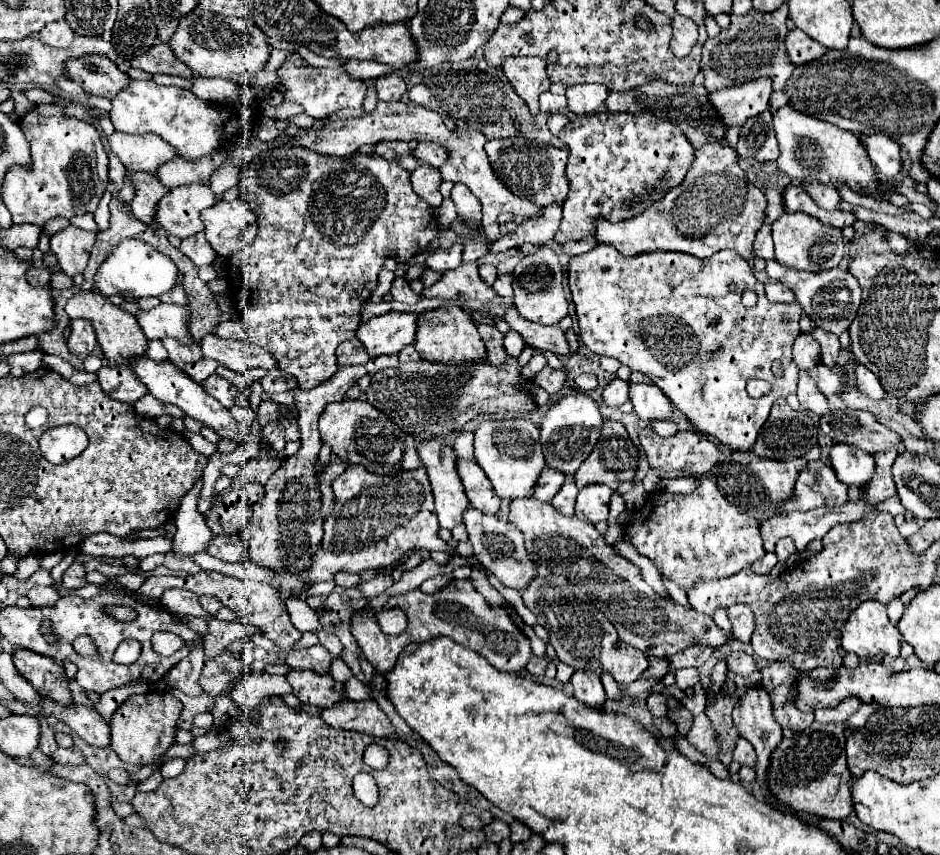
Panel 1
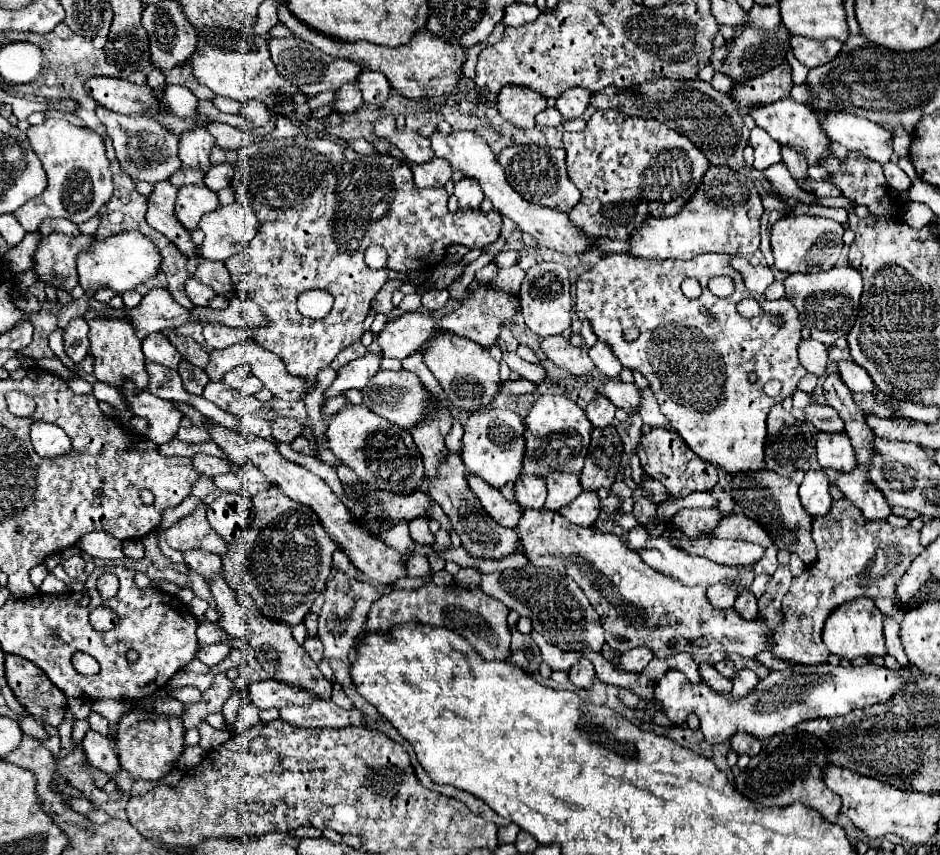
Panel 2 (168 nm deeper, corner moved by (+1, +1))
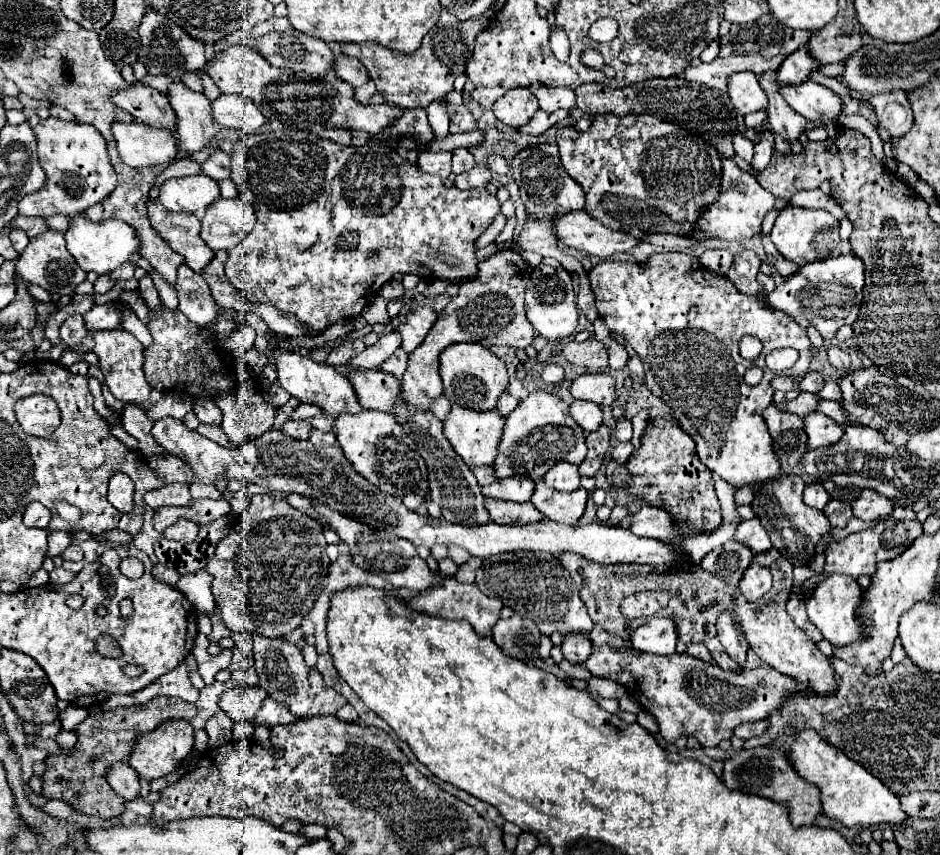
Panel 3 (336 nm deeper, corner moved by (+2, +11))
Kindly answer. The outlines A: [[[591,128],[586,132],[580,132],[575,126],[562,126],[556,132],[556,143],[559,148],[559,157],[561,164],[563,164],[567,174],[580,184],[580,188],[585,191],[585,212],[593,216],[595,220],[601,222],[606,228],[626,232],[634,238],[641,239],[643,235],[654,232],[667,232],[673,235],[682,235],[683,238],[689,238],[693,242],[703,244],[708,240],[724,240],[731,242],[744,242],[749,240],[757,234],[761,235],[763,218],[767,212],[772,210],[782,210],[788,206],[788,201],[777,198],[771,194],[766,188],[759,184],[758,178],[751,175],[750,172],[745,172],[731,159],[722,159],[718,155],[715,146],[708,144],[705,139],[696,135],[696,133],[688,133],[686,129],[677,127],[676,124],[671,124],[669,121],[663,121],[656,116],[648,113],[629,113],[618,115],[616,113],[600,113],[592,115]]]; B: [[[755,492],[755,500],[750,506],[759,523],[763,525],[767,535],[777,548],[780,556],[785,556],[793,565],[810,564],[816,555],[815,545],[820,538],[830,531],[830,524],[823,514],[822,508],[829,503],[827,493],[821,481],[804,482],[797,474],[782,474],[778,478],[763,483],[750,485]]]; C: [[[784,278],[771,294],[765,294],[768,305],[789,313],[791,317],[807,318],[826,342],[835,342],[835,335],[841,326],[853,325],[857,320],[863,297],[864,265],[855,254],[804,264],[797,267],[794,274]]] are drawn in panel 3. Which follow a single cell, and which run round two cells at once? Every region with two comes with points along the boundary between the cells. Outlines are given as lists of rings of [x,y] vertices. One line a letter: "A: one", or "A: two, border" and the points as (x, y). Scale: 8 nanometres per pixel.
A: two, border (722, 159), (716, 199), (707, 203), (697, 213), (691, 229), (682, 235)
B: two, border (806, 483), (802, 489), (802, 500), (807, 505), (821, 510)
C: one

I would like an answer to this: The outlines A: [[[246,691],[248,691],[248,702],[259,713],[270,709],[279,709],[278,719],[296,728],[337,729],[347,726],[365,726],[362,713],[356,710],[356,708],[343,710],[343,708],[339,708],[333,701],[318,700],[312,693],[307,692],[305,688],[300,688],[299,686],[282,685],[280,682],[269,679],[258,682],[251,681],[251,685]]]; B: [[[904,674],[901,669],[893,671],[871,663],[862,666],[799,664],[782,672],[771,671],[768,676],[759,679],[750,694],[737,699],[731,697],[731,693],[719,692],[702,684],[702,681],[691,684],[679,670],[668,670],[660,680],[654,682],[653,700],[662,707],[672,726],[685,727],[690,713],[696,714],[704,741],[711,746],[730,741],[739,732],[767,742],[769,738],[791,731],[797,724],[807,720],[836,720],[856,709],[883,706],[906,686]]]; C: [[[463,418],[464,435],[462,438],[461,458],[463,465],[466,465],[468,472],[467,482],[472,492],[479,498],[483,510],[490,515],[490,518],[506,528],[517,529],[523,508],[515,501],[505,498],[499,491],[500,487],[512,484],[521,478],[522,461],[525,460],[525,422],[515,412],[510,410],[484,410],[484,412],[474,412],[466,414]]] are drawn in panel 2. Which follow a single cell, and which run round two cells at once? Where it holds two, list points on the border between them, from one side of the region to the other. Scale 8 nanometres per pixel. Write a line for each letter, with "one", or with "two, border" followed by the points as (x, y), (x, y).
A: two, border (316, 699), (310, 703), (284, 705), (279, 709)
B: one
C: two, border (468, 473), (474, 473), (498, 489)

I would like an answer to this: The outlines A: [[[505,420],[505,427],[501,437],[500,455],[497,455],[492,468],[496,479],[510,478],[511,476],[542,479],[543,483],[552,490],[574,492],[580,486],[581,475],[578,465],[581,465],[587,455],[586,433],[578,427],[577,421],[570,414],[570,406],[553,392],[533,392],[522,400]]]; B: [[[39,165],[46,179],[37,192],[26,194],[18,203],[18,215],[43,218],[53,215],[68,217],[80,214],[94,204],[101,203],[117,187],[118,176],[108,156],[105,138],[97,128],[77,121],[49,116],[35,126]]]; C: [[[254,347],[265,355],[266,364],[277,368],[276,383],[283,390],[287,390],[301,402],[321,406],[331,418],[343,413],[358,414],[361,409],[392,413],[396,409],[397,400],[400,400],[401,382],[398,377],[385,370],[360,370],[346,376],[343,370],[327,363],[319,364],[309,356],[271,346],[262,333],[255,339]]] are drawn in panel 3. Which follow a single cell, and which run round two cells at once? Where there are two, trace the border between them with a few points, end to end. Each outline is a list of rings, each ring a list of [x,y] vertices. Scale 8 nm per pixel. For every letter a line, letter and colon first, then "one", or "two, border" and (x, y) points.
A: two, border (577, 465), (569, 461), (557, 461), (542, 478)
B: one
C: two, border (350, 376), (356, 398), (362, 408)

